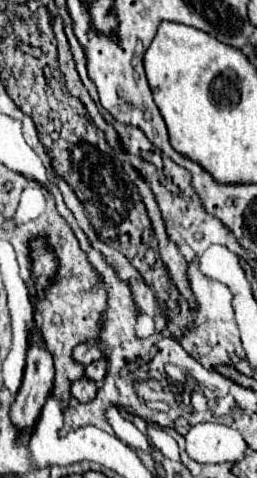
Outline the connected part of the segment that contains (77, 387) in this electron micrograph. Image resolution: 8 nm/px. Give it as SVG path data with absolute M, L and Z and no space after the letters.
M81 378L81 380L73 382L73 386L71 386L71 396L79 402L89 402L89 400L93 400L95 394L97 394L97 384L93 384L87 378Z

